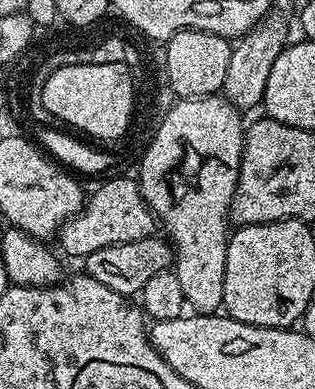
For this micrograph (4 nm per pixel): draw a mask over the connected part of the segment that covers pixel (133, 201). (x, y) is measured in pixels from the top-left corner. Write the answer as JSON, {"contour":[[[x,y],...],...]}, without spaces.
{"contour":[[[113,177],[105,181],[94,193],[88,194],[81,210],[70,221],[66,221],[59,230],[60,252],[69,257],[84,259],[103,247],[119,243],[135,243],[135,239],[147,239],[154,236],[155,214],[149,210],[141,186],[129,177]]]}

